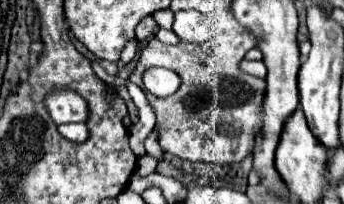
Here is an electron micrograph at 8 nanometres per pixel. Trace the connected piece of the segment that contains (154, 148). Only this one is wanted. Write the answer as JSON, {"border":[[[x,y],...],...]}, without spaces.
{"border":[[[153,129],[153,131],[147,135],[147,139],[145,139],[145,149],[147,149],[147,153],[149,153],[149,155],[157,157],[159,161],[163,159],[163,151],[161,151],[159,141],[157,141],[157,129]]]}

